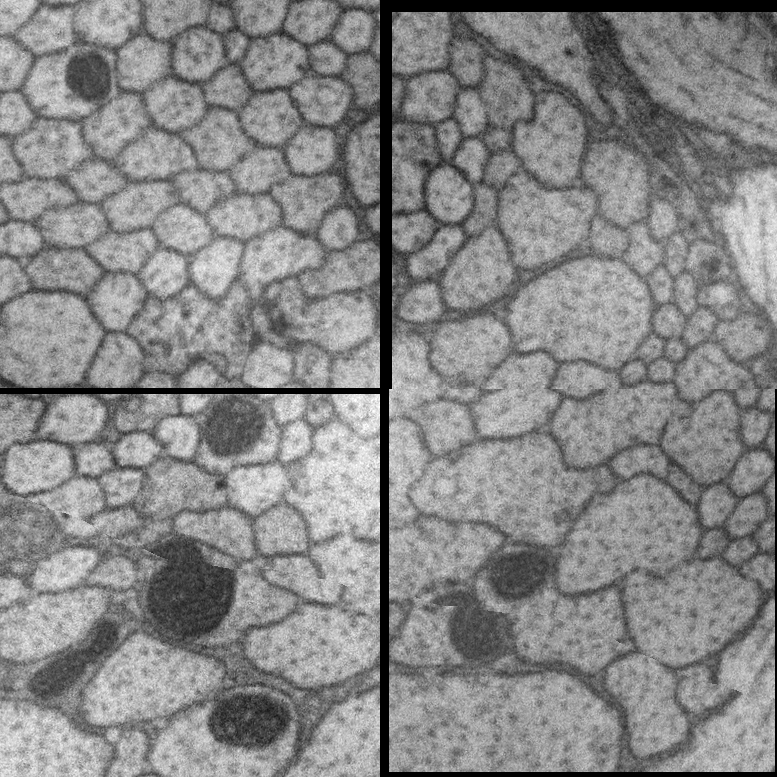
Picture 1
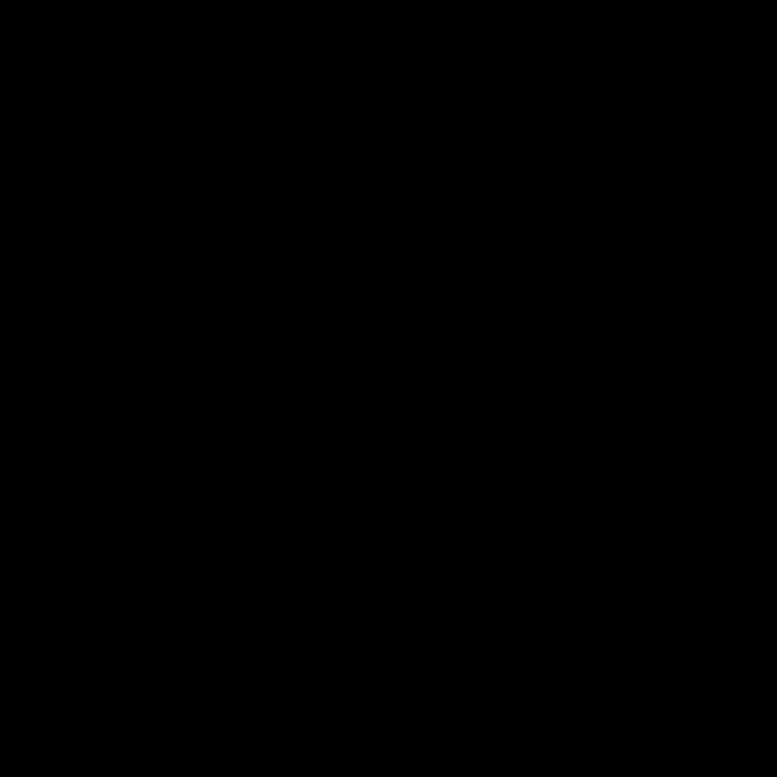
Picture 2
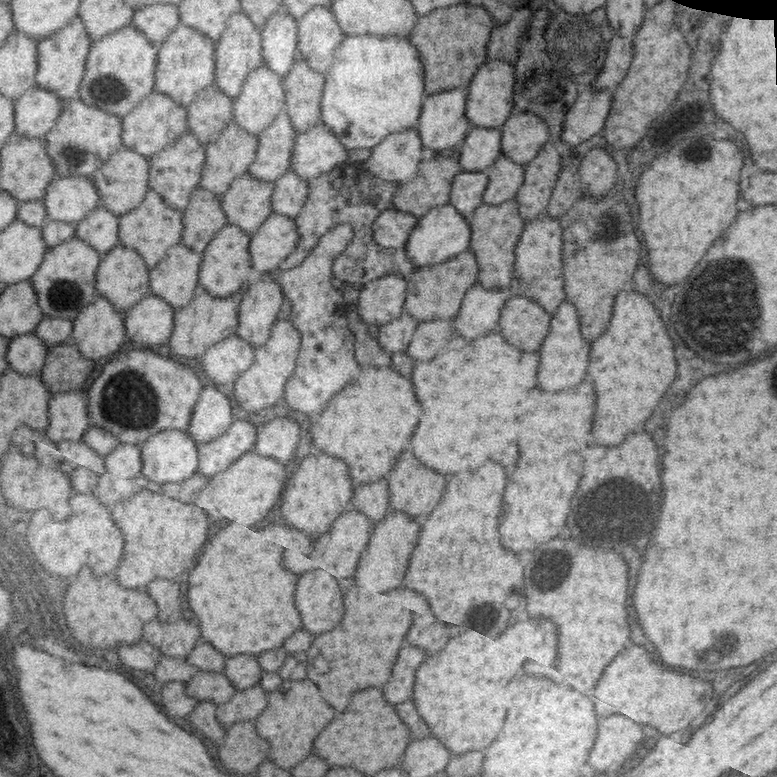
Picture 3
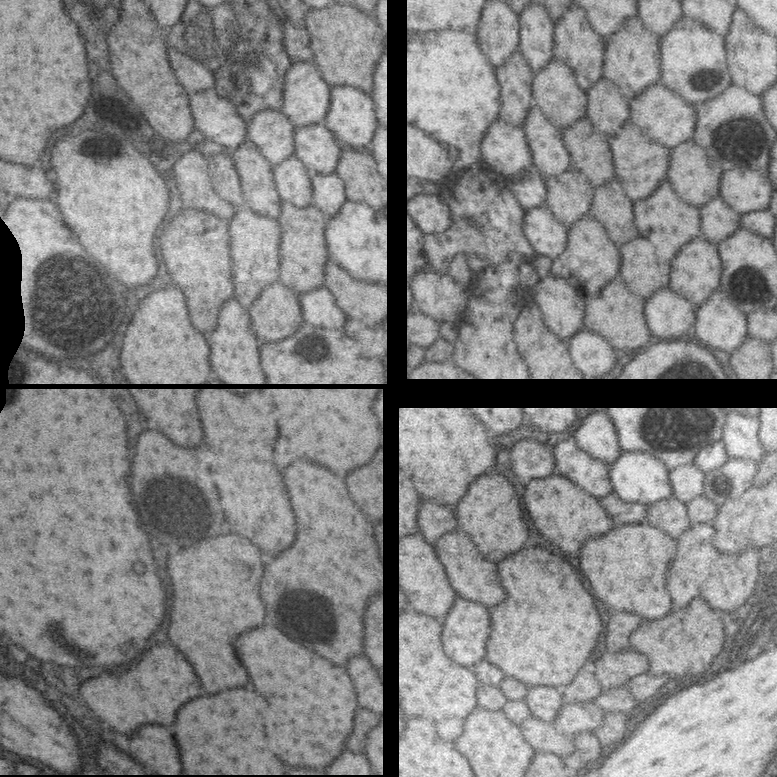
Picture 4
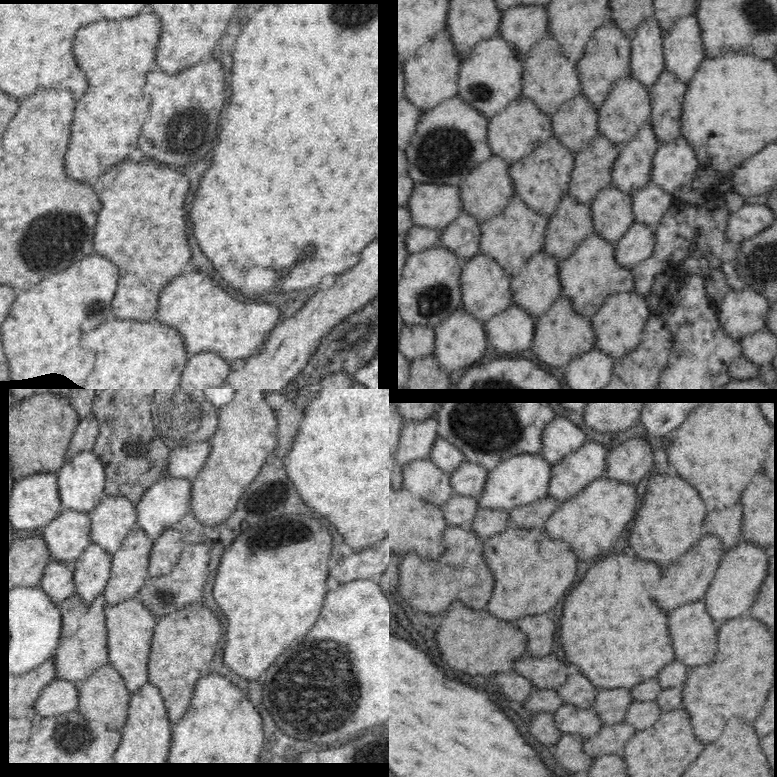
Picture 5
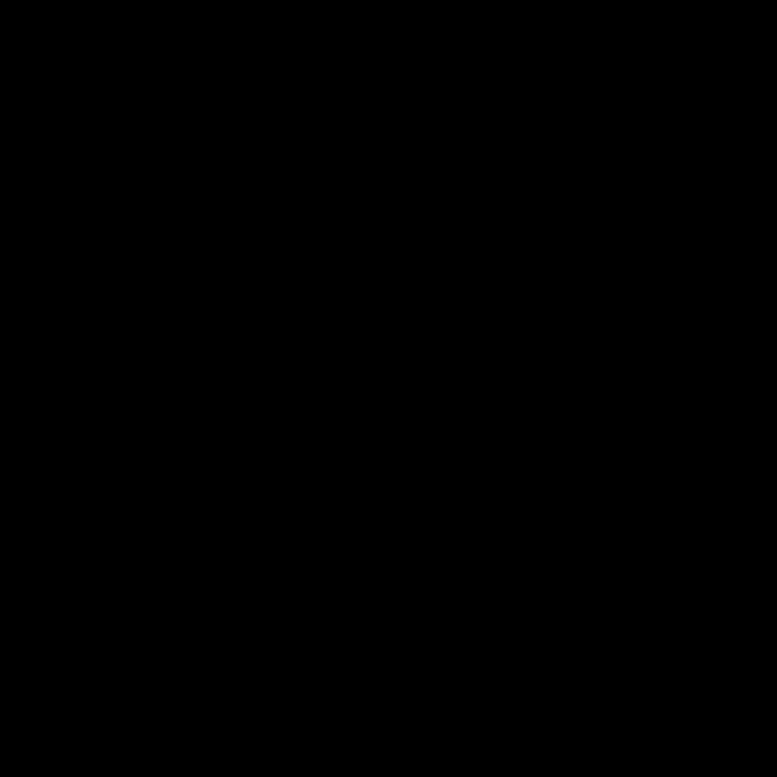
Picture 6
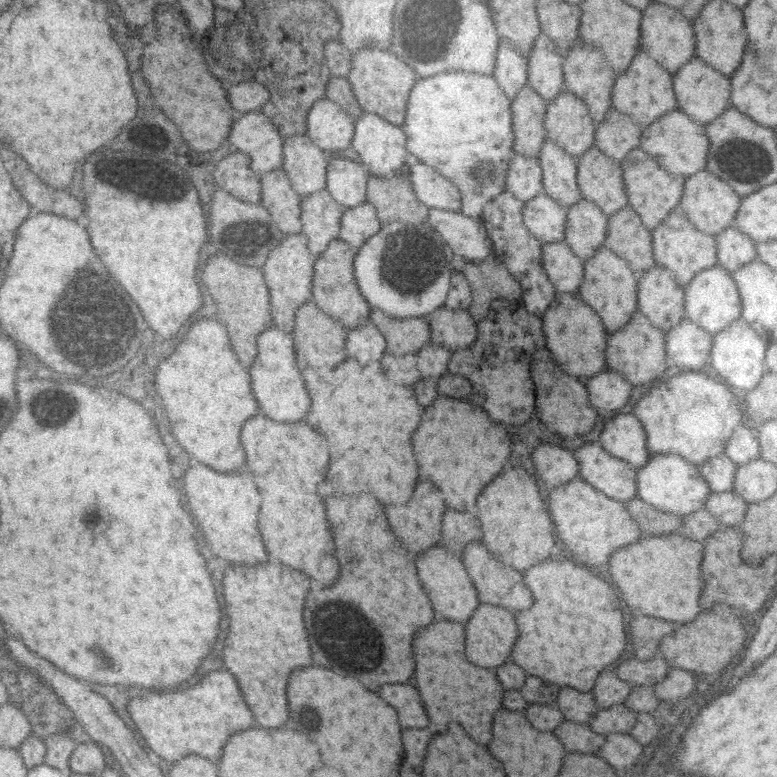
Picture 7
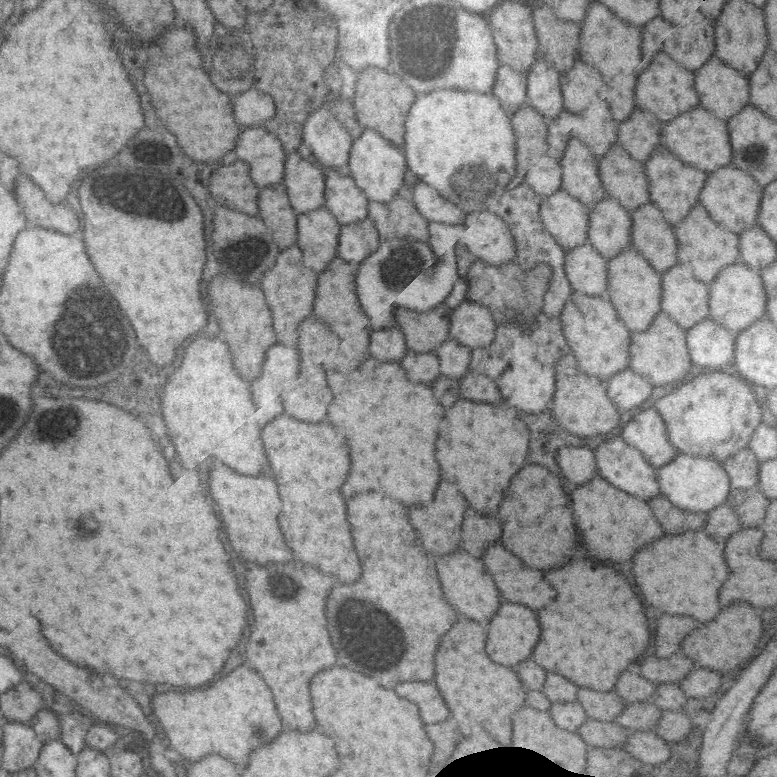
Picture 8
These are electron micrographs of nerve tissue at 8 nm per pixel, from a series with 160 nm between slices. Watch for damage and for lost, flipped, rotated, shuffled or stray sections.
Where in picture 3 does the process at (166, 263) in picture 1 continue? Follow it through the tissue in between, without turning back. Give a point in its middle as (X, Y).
(289, 192)

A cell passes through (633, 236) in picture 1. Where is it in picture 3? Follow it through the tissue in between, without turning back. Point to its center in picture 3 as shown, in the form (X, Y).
(180, 638)

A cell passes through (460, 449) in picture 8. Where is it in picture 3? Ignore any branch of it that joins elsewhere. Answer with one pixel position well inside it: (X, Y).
(367, 424)

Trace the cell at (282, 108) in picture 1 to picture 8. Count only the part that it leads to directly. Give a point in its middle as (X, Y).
(738, 298)

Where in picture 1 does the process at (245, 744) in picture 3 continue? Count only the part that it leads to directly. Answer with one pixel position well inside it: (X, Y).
(745, 338)

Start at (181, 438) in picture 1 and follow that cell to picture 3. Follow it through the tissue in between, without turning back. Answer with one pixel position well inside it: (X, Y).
(441, 232)

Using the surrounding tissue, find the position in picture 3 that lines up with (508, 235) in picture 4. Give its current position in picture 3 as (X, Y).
(297, 250)

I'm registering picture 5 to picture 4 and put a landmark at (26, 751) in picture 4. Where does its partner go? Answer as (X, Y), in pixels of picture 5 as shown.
(345, 369)

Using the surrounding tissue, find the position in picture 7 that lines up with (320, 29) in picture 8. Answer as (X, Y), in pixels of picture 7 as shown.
(330, 20)

